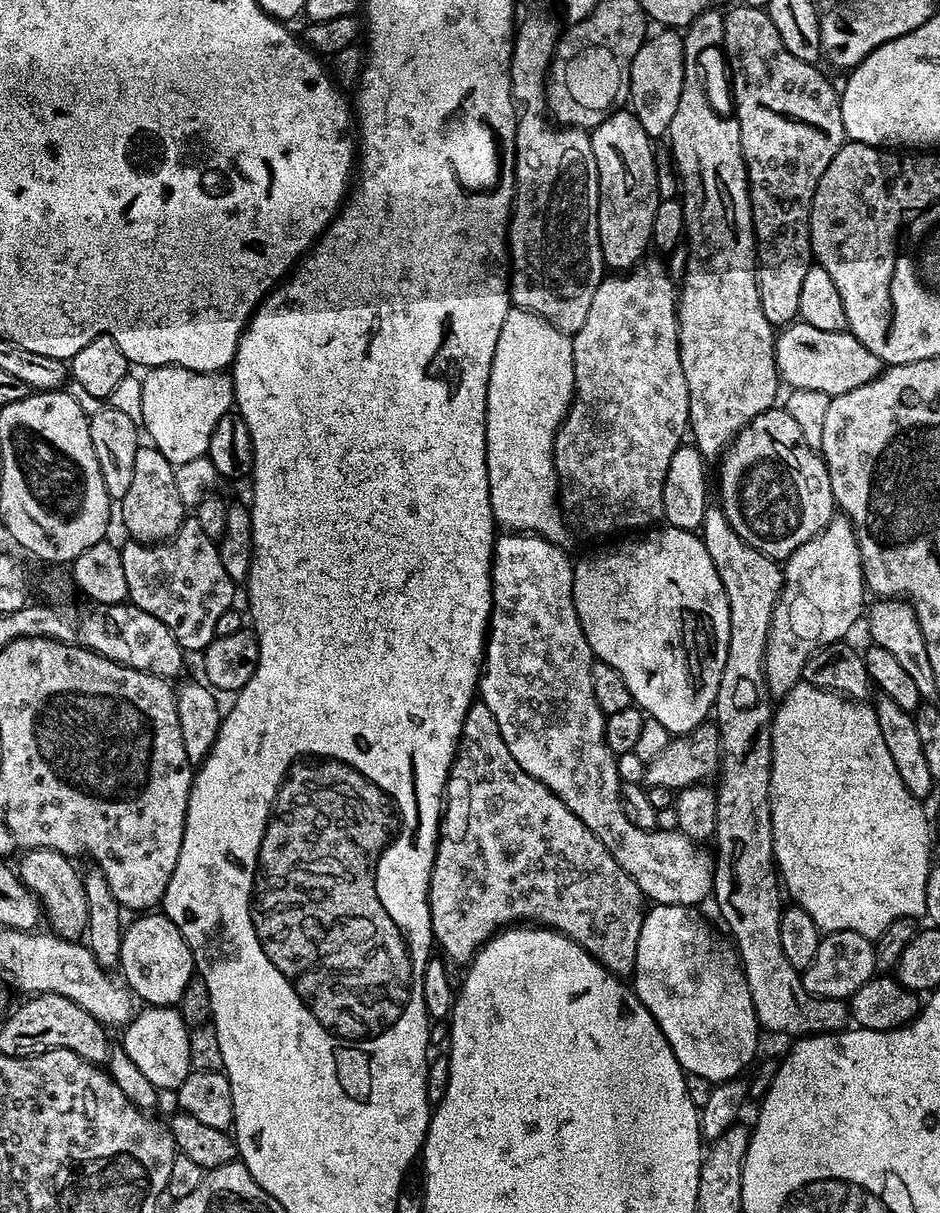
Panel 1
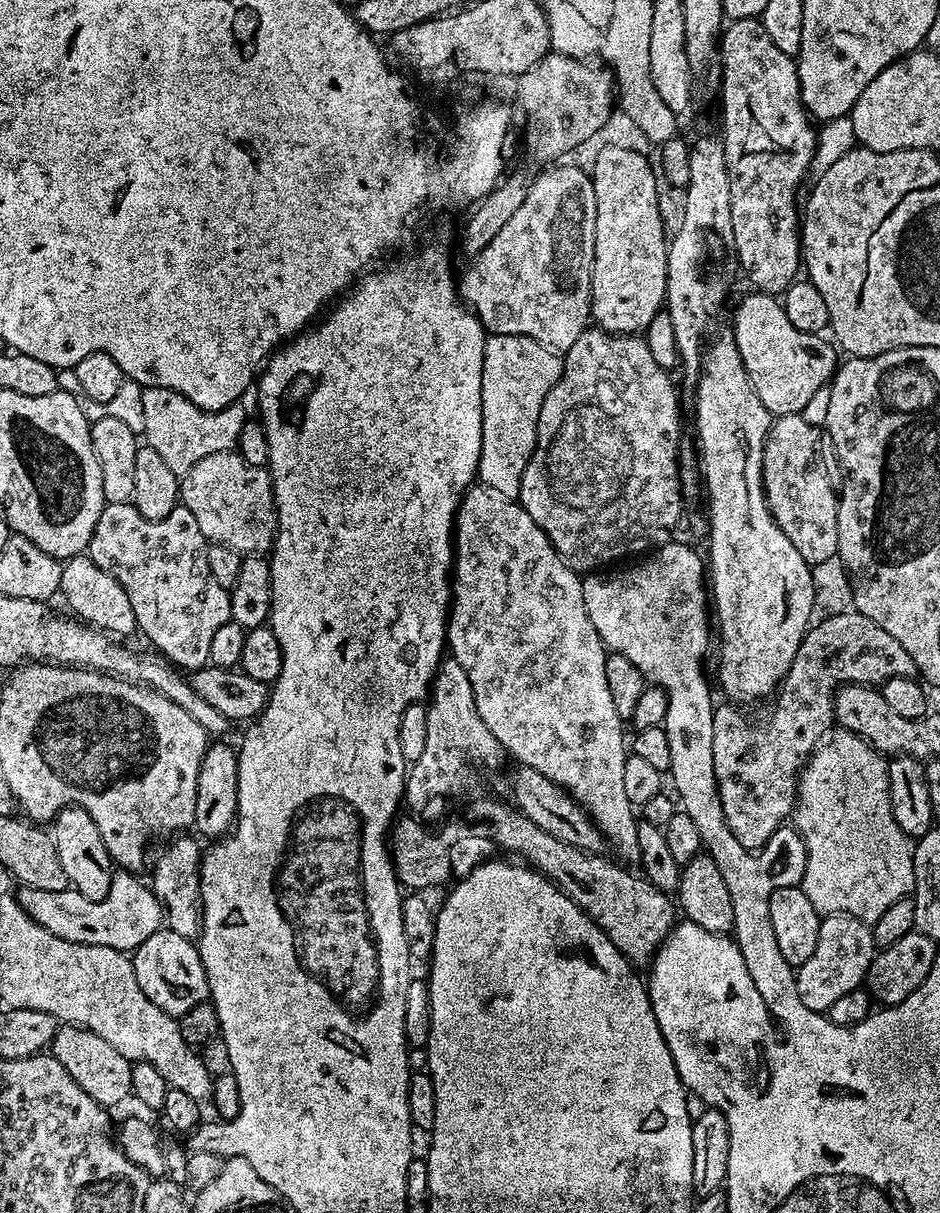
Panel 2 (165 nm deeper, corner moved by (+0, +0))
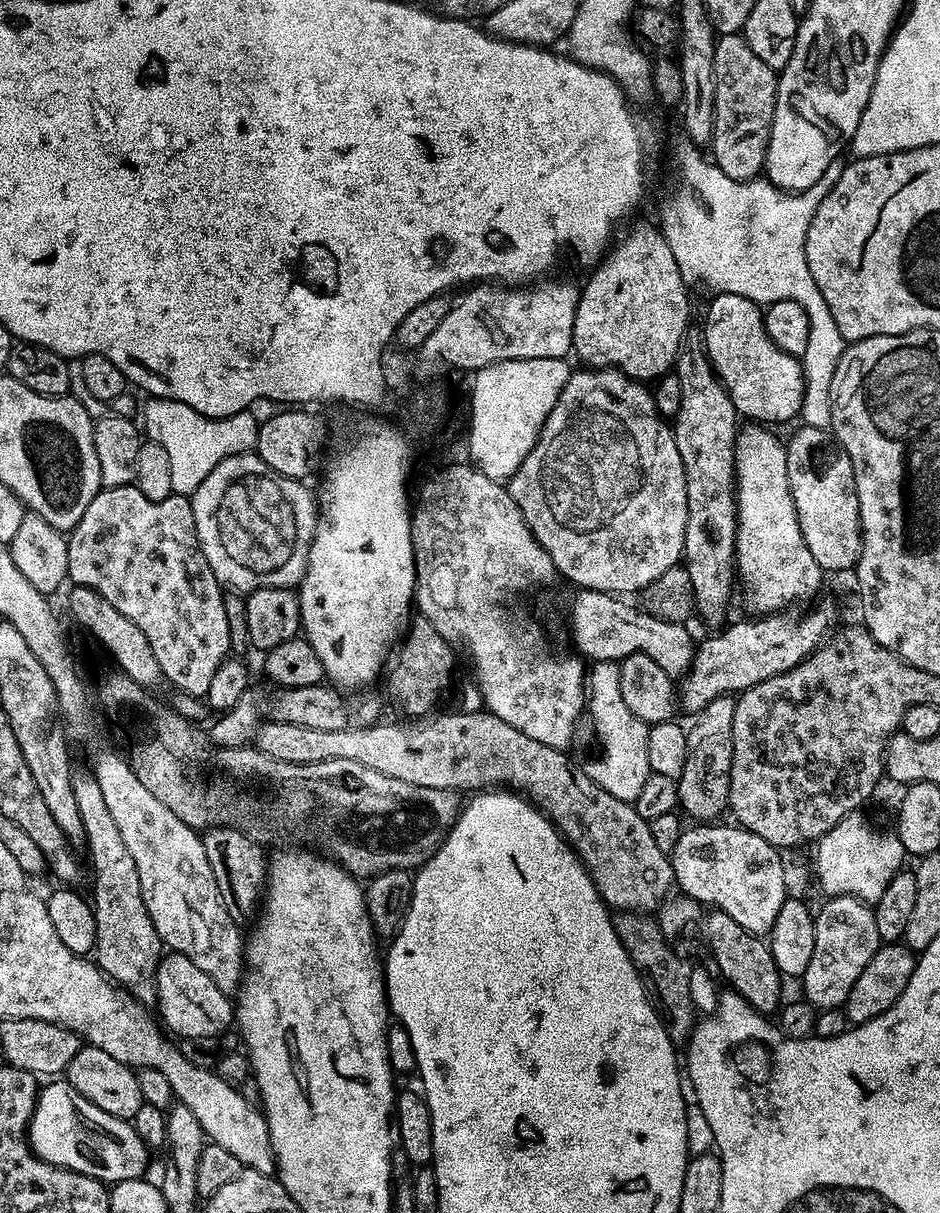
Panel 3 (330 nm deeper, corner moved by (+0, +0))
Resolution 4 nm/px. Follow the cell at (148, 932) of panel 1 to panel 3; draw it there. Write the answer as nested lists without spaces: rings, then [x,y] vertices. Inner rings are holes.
[[[169,951],[160,957],[160,965],[156,971],[155,1003],[160,1004],[158,1016],[163,1027],[173,1037],[208,1040],[211,1036],[222,1035],[234,1024],[234,1004],[229,993],[222,991],[209,976],[198,970],[198,966],[194,966],[194,962],[190,962],[188,956],[180,952]]]

